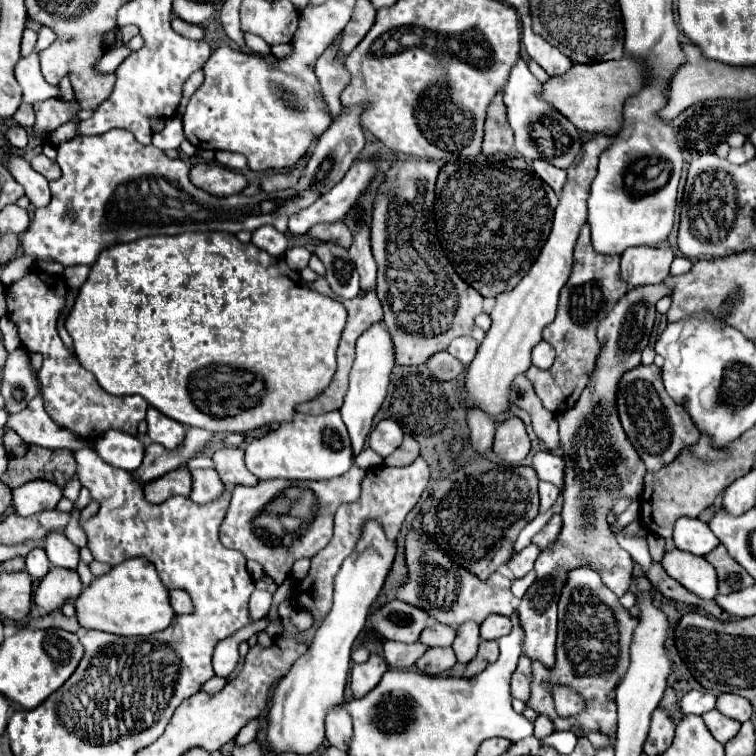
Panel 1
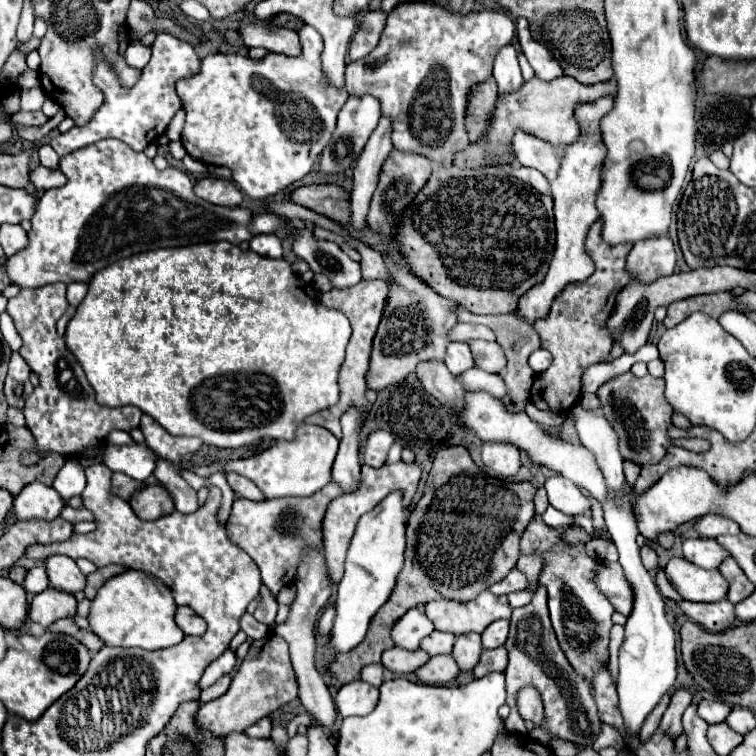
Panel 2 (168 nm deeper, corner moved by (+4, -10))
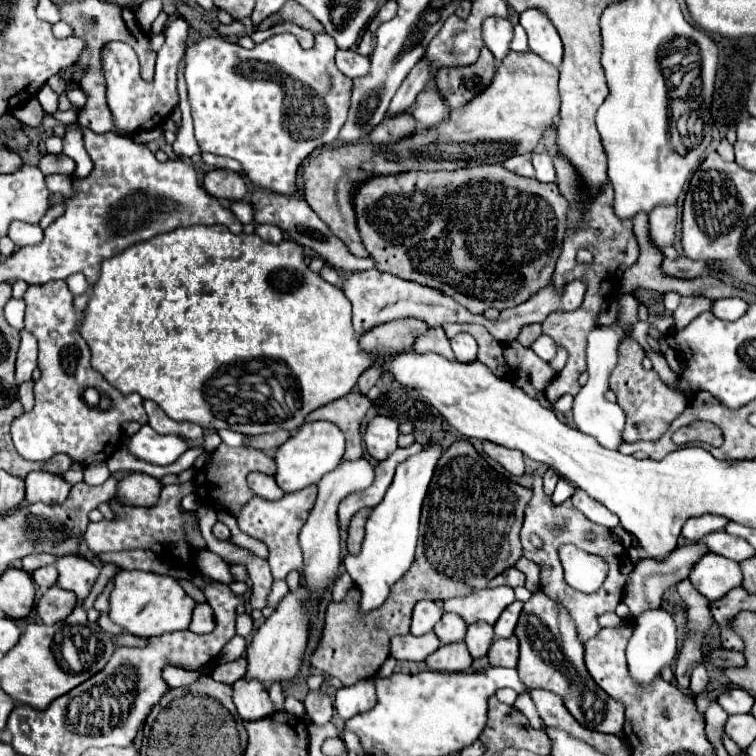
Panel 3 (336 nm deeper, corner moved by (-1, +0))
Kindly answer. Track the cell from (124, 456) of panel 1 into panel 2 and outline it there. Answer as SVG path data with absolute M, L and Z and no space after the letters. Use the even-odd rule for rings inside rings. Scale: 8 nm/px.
M145 444L129 446L107 446L103 454L103 464L113 472L123 472L133 480L147 480L157 464L159 456Z

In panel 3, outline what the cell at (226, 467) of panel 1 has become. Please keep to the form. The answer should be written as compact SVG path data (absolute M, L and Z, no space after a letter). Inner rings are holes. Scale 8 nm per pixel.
M260 472L248 474L248 486L256 496L262 496L266 500L278 500L278 498L284 496L284 492L276 484L276 480L272 476L266 476L266 474L260 474Z

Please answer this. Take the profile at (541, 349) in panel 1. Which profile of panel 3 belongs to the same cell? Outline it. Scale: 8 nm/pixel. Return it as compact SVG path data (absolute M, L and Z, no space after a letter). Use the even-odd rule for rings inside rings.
M544 334L532 344L532 350L534 350L542 360L546 360L546 362L550 362L550 360L556 356L556 344L554 344L554 340L552 340L550 336L544 336Z

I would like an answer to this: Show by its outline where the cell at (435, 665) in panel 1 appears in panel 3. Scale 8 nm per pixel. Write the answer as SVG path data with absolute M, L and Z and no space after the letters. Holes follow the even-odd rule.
M458 642L458 644L442 644L424 662L430 670L436 672L464 672L470 668L472 656L468 654L466 644Z

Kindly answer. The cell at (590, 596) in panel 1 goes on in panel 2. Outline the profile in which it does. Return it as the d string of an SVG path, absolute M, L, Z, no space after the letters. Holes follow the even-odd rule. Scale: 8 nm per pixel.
M535 516L521 536L521 554L525 556L543 554L539 584L547 588L547 602L549 602L553 630L571 666L591 682L591 678L599 668L599 662L609 658L607 644L609 644L609 630L613 626L611 614L615 612L615 608L595 586L595 570L599 568L599 562L585 554L585 542L571 542L571 544L563 542L563 534L571 526L577 524L573 522L561 528L549 528L547 524L543 524L541 516Z

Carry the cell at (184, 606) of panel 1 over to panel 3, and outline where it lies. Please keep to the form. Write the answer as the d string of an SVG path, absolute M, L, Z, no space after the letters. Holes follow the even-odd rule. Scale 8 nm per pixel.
M196 604L194 612L192 612L190 630L196 634L204 634L204 632L214 630L214 616L212 616L212 608L208 604Z

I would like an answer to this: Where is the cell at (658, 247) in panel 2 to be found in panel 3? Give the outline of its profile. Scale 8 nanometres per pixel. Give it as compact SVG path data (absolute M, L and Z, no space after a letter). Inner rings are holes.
M658 206L648 214L648 228L650 228L650 242L664 250L666 246L674 244L676 236L676 206Z

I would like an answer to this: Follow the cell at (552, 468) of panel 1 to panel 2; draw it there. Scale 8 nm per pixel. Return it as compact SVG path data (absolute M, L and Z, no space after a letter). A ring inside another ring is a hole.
M563 476L549 478L545 482L545 490L549 494L549 504L563 514L591 514L591 500Z

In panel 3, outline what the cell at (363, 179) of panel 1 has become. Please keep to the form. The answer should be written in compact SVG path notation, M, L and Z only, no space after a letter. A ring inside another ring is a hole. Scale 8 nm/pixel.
M232 202L230 204L230 210L236 214L236 218L242 222L242 224L252 224L254 222L254 210L252 210L252 204L250 202Z

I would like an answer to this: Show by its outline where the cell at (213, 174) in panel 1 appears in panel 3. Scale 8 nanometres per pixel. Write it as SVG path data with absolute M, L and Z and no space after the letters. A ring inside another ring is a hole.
M210 170L204 176L202 186L214 198L226 198L226 200L242 200L248 192L242 176L230 170Z

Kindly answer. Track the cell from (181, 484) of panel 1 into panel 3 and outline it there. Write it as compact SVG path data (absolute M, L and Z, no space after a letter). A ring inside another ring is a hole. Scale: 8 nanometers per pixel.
M132 472L130 476L122 478L118 486L118 498L134 506L154 506L156 500L160 500L160 492L160 480L142 472Z

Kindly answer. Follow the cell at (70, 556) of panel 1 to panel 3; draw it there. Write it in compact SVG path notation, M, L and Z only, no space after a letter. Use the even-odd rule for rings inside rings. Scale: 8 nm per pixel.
M68 554L68 556L58 556L56 558L56 568L58 568L58 586L64 590L72 590L76 592L78 600L84 600L88 596L88 592L92 590L100 568L78 556L78 554Z

